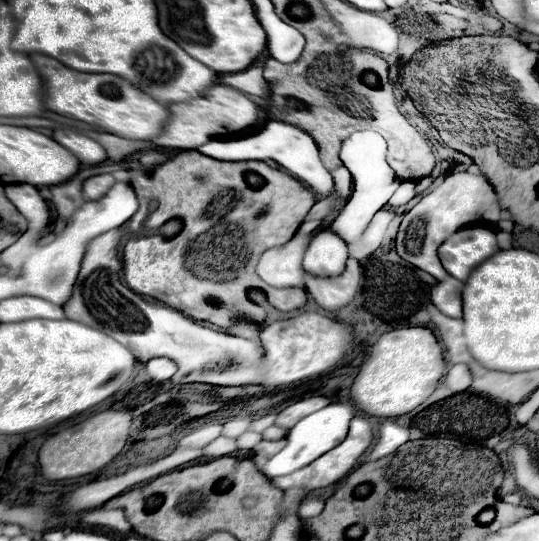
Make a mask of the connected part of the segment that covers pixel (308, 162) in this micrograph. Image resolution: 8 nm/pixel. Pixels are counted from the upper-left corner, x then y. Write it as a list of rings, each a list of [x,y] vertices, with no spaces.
[[[269,120],[263,130],[257,134],[235,138],[235,140],[211,140],[197,148],[201,154],[211,156],[215,160],[227,160],[227,162],[241,162],[241,160],[275,160],[279,166],[283,166],[291,176],[299,178],[301,182],[309,184],[315,194],[329,196],[333,192],[333,176],[319,160],[319,150],[315,146],[315,140],[299,130],[293,124],[281,122],[281,120]]]

